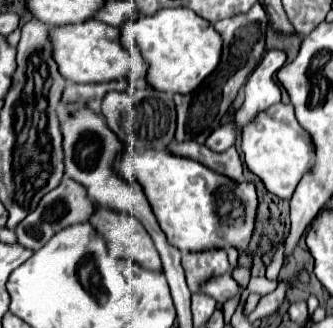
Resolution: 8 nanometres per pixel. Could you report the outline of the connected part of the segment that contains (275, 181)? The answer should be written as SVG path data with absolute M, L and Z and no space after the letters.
M275 104L267 112L261 112L251 124L243 128L241 134L241 150L243 150L243 160L245 166L257 174L265 188L283 198L289 200L305 172L313 168L315 162L315 148L311 134L303 130L303 126L295 118L295 108L293 104Z

